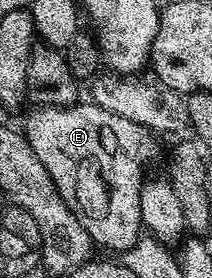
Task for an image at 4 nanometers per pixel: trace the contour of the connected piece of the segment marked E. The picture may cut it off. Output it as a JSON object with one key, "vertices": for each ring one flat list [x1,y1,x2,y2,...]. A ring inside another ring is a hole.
{"vertices":[[91,100,82,102,71,106,37,105,22,125,22,133,38,160,42,160,42,166,50,172,62,200,74,211,93,243,123,252,142,236,140,188,146,181,143,166,156,154,156,142,152,139,155,137,153,131,134,120,126,120,126,116,118,116]]}

